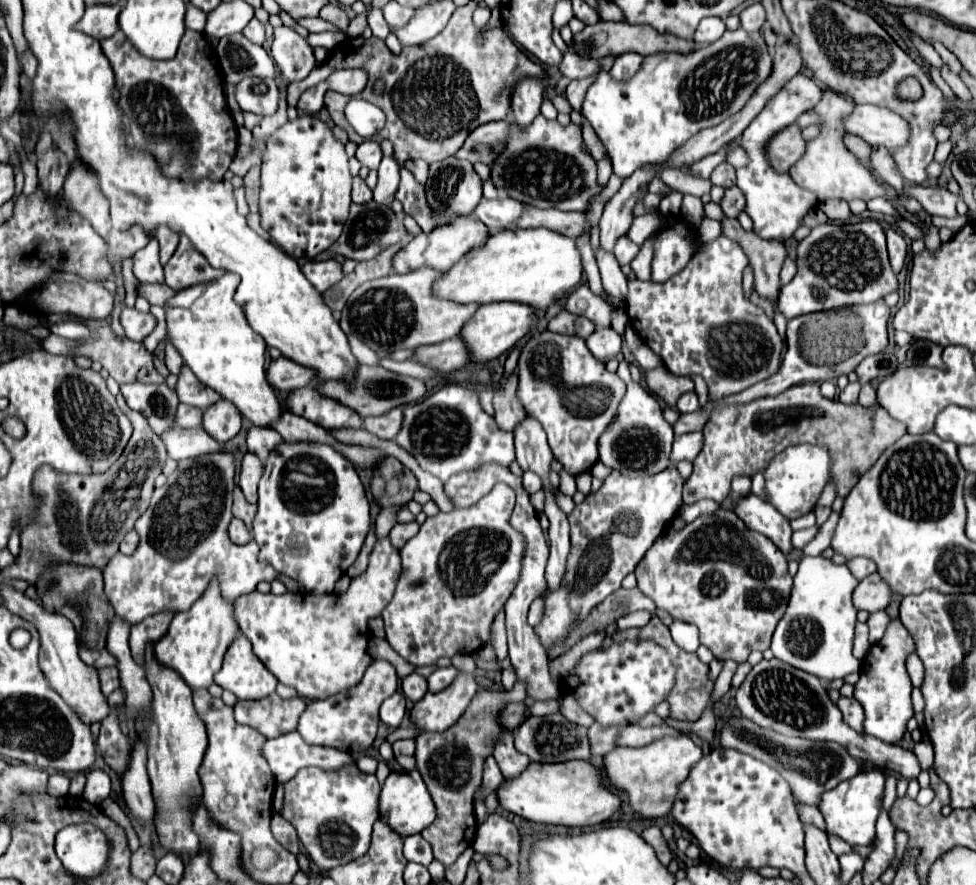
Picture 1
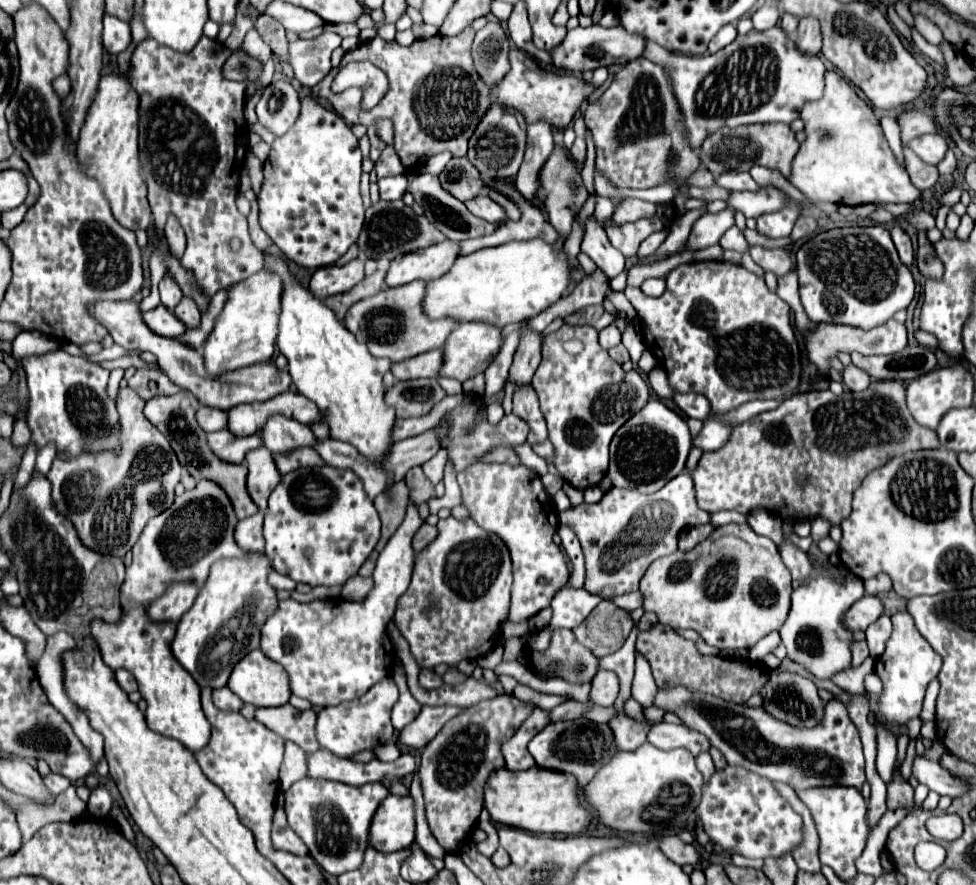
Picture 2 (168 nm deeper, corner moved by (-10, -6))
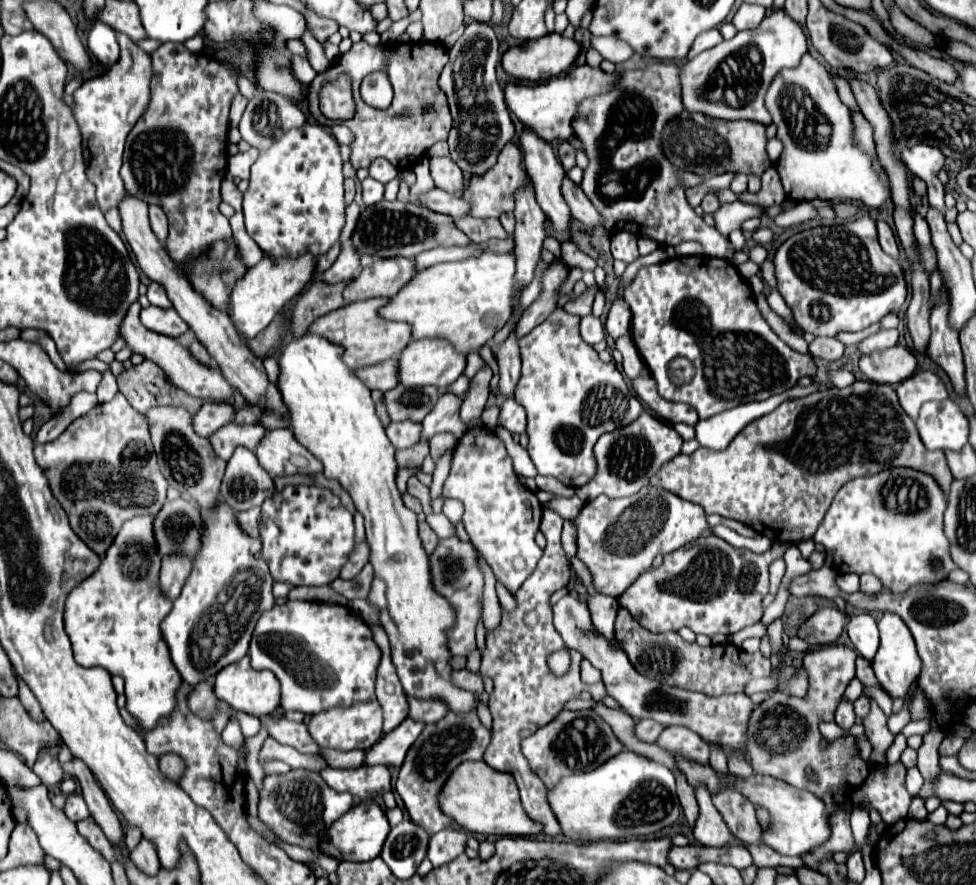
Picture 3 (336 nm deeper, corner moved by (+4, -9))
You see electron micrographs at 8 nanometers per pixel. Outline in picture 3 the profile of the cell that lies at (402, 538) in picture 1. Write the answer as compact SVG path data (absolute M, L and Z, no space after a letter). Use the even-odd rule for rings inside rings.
M420 521L418 523L418 527L420 527L420 539L422 539L422 547L424 547L424 551L430 555L432 551L434 551L434 547L436 547L436 543L438 543L438 535L430 529L430 525L426 523L426 521Z

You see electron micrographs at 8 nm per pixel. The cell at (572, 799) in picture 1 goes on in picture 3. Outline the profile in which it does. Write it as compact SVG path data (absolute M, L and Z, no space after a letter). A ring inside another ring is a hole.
M468 761L466 765L460 765L450 775L450 781L446 781L446 789L442 789L440 805L448 817L454 817L454 821L470 833L532 837L540 835L544 829L536 819L528 817L528 813L524 811L514 775L494 771L484 761Z

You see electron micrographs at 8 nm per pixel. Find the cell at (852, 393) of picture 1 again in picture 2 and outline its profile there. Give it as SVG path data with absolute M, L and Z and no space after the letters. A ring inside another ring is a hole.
M848 364L848 366L844 366L844 370L842 370L842 382L844 382L844 386L846 386L848 390L860 392L860 390L866 390L866 388L868 388L870 378L868 378L868 374L864 374L864 370L856 368L854 364Z

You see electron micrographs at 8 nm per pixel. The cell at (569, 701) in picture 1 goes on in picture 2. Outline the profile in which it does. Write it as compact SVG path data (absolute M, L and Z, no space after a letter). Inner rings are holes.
M598 670L592 680L590 700L598 706L612 706L618 696L618 676L610 670Z

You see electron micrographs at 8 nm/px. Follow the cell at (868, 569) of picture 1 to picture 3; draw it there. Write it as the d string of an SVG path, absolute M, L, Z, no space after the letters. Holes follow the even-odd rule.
M866 573L866 575L860 577L860 591L862 591L862 593L868 593L868 595L880 593L880 591L882 591L882 583L878 581L878 577Z

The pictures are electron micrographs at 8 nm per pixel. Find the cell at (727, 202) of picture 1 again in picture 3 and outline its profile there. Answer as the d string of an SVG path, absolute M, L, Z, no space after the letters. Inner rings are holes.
M806 53L802 57L798 69L786 69L774 85L770 85L770 95L766 95L766 105L772 113L774 123L778 125L778 139L784 143L784 151L776 163L776 171L782 179L784 191L790 201L804 201L804 199L860 199L868 207L880 207L884 201L890 199L890 189L886 181L880 179L878 171L872 165L872 157L856 147L854 141L854 121L850 109L842 103L836 85L830 77L830 71L816 61L812 55Z

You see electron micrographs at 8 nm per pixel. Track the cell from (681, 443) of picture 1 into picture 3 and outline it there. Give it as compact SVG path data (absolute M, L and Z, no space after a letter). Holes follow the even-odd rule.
M814 383L812 387L800 387L796 385L796 389L790 389L778 397L770 397L766 401L754 401L754 403L746 403L746 405L738 405L730 411L718 413L710 419L700 419L696 423L696 441L702 447L708 449L726 449L728 443L754 419L770 413L776 409L776 405L780 405L786 399L794 399L794 397L806 397L810 393L814 393L818 389L818 385Z

